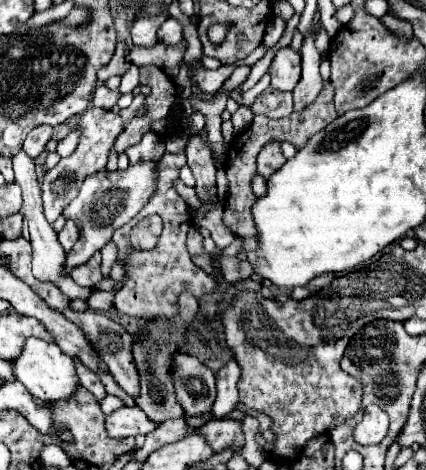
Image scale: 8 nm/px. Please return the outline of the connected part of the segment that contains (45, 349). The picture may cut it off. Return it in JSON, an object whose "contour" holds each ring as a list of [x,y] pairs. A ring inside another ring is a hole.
{"contour":[[[34,336],[28,338],[24,342],[24,348],[18,354],[18,358],[10,360],[10,364],[12,364],[14,378],[18,382],[22,382],[32,396],[36,396],[44,402],[56,402],[56,400],[68,398],[76,390],[78,376],[76,376],[76,368],[74,368],[72,358],[68,354],[60,352],[60,348],[56,344],[50,344],[42,338],[34,338]]]}

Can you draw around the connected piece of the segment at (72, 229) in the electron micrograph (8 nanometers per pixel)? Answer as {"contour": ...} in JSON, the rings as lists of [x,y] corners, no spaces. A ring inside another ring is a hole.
{"contour":[[[66,220],[66,226],[62,228],[62,232],[58,234],[58,240],[60,240],[60,244],[62,244],[62,248],[68,252],[72,246],[74,246],[74,242],[78,240],[80,230],[78,230],[78,226],[76,226],[76,222],[74,220]]]}

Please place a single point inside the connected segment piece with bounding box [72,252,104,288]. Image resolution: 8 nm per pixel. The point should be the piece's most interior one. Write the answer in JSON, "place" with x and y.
{"place":[88,274]}

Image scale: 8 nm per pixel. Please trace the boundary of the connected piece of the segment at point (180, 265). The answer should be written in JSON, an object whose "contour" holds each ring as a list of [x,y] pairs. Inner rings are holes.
{"contour":[[[164,154],[160,158],[160,164],[156,164],[156,192],[150,196],[148,204],[122,228],[116,232],[130,232],[132,226],[136,226],[136,218],[144,218],[150,214],[158,214],[164,220],[164,230],[158,240],[158,246],[152,252],[134,252],[126,264],[128,280],[124,284],[124,290],[118,290],[114,296],[114,306],[120,314],[138,316],[144,320],[152,318],[174,318],[178,312],[178,296],[186,290],[190,290],[198,300],[202,300],[206,294],[214,294],[218,284],[212,276],[208,276],[202,268],[198,268],[186,250],[186,234],[192,224],[190,212],[186,202],[174,192],[172,182],[178,178],[180,168],[186,164],[184,154]]]}

